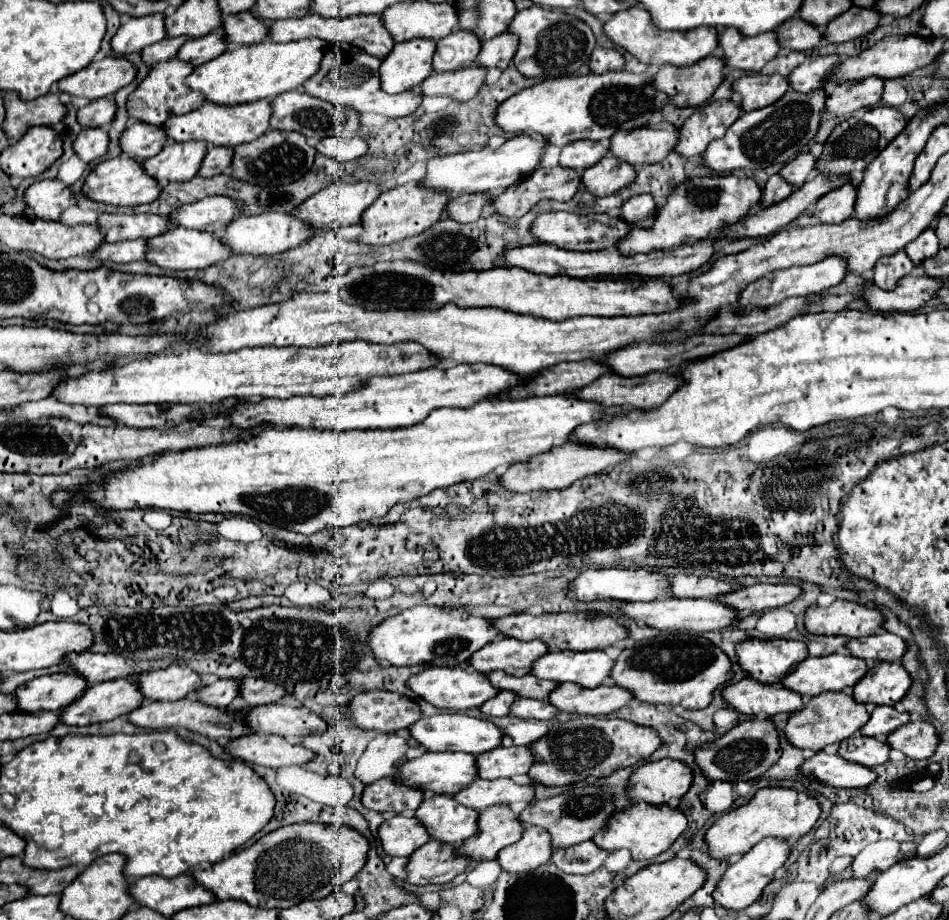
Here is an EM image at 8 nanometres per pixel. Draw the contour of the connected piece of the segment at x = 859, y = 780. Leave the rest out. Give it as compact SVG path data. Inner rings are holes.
M824 751L816 753L812 759L804 761L802 765L804 775L818 779L824 785L830 787L870 787L878 775L874 769L846 761L838 753L828 755Z

